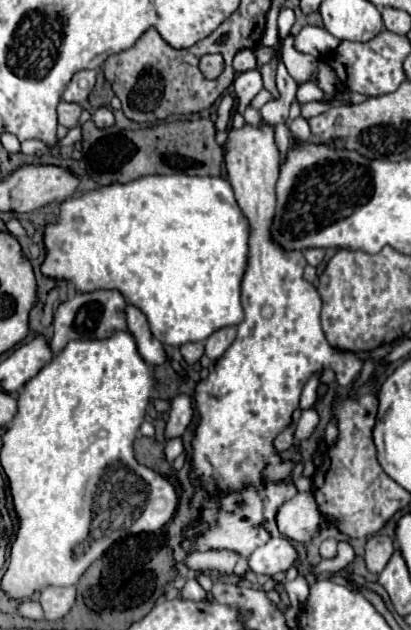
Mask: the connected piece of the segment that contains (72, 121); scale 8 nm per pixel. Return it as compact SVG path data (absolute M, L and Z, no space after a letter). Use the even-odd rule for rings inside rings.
M65 100L59 102L59 106L57 106L59 124L63 124L65 128L73 128L79 122L79 116L81 116L81 106L79 104L69 104Z

